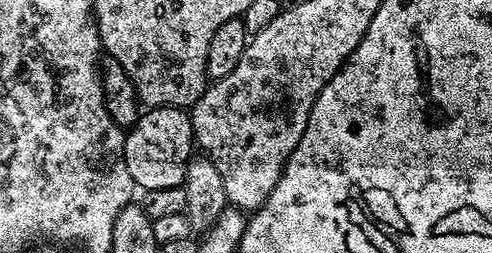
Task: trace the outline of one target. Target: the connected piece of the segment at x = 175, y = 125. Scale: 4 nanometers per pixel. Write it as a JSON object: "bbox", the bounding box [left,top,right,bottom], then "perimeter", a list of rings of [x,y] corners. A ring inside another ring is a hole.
{"bbox":[123,108,195,192],"perimeter":[[[147,108],[132,128],[126,129],[123,137],[125,166],[133,178],[136,189],[152,192],[166,188],[178,188],[185,178],[185,170],[193,155],[195,131],[191,129],[190,115],[182,108]]]}

